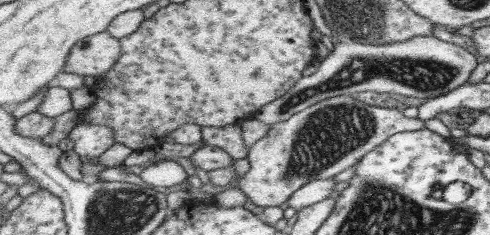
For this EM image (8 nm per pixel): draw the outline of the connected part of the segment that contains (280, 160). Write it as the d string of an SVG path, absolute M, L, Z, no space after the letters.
M340 95L323 100L305 111L294 115L289 121L281 122L272 127L269 133L250 149L249 161L252 165L250 172L237 183L237 187L245 192L247 198L256 206L265 210L286 207L291 197L305 185L318 180L335 178L339 173L351 169L359 164L367 154L371 154L380 145L383 145L397 135L408 131L425 129L425 122L418 118L408 118L397 108L383 108L351 97Z

